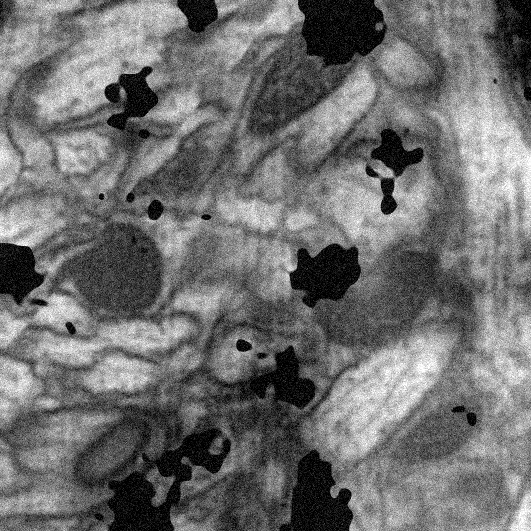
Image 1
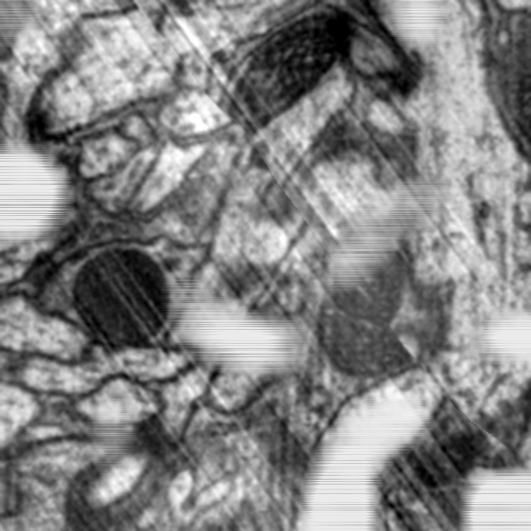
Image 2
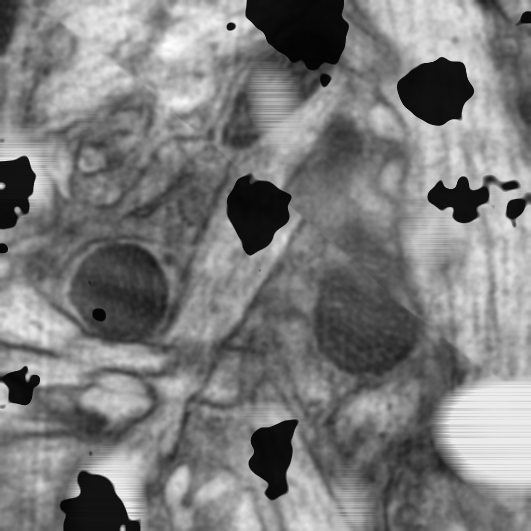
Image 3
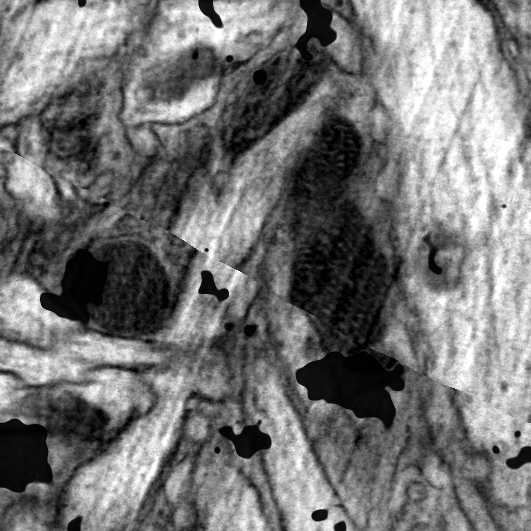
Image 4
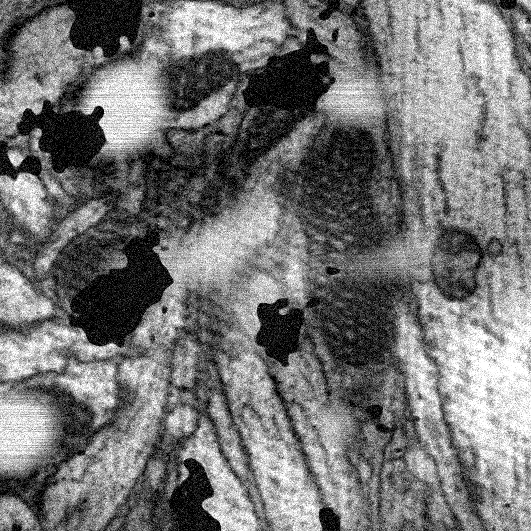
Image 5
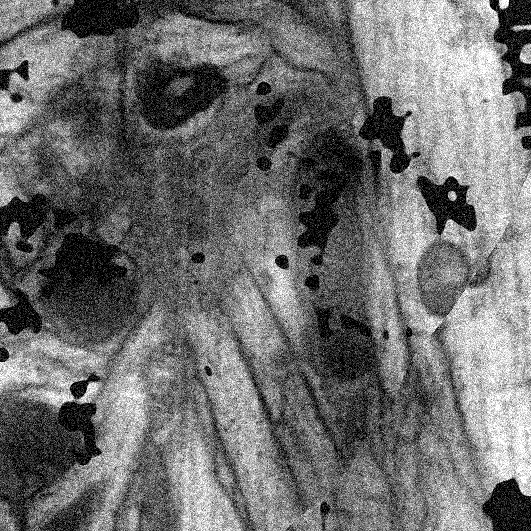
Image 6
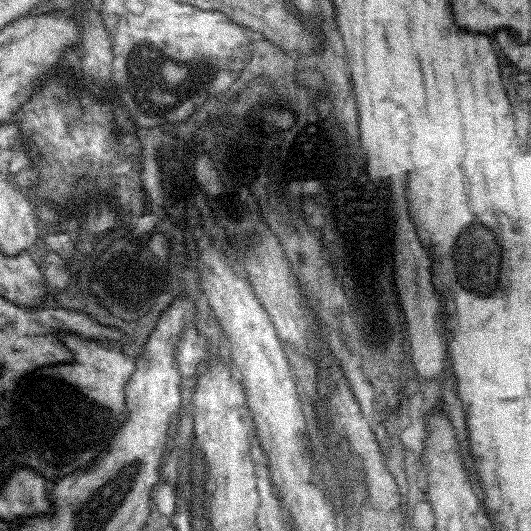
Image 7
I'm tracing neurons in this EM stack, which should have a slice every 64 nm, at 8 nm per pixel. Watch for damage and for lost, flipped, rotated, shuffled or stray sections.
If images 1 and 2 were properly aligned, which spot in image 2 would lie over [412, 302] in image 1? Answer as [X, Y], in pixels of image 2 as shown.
[390, 300]

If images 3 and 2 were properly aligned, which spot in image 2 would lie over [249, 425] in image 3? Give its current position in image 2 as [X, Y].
[250, 430]

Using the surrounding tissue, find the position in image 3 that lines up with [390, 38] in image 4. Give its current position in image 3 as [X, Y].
[391, 34]

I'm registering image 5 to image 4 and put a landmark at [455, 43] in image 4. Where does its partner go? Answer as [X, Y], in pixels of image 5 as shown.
[469, 49]

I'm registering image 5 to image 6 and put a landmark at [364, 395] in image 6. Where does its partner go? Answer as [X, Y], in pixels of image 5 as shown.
[377, 379]

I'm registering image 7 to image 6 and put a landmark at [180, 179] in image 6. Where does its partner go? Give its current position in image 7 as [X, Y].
[172, 167]

